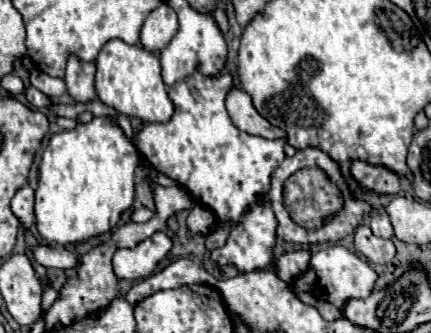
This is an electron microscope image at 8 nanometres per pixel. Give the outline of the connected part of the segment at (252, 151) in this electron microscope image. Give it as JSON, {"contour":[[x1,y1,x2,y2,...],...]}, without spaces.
{"contour":[[196,72,196,74,188,76,188,78,184,78,184,80,176,82,176,84,172,84,172,86,168,88,168,96,170,96,170,100,172,100,172,104,174,104,174,114,172,114,172,118,170,118,168,122,162,122,162,124,160,124,160,122,142,122,142,128,134,132,134,140,136,140,136,148,140,150,140,154,142,154,158,172,162,172,164,176,176,180,180,186,184,186,184,188,192,194,194,200,198,200,202,206,210,208,210,210,216,214,218,222,222,222,222,224,224,224,224,222,236,224,236,226,232,226,226,244,224,244,222,248,210,250,210,262,212,262,212,264,218,264,218,266,230,264,230,266,234,266,234,268,240,270,240,272,254,272,254,270,264,270,264,268,268,268,268,266,272,266,272,264,276,262,276,258,274,258,274,246,276,246,276,228,278,228,278,220,276,220,276,216,274,216,274,212,272,212,272,206,270,206,268,202,264,202,264,198,266,198,266,194,270,192,270,178,272,178,274,170,276,170,276,168,282,164,282,160,284,160,284,144,286,144,286,140,266,140,266,138,260,138,260,136,242,134,242,132,234,126,234,122,232,122,232,118,230,118,230,114,228,114,228,110,226,110,226,106,224,106,224,100,226,100,226,96,228,96,228,90,232,90,232,88,234,88,234,80,232,80,232,74,230,74,230,72,218,74,218,76,202,76,200,72]]}

